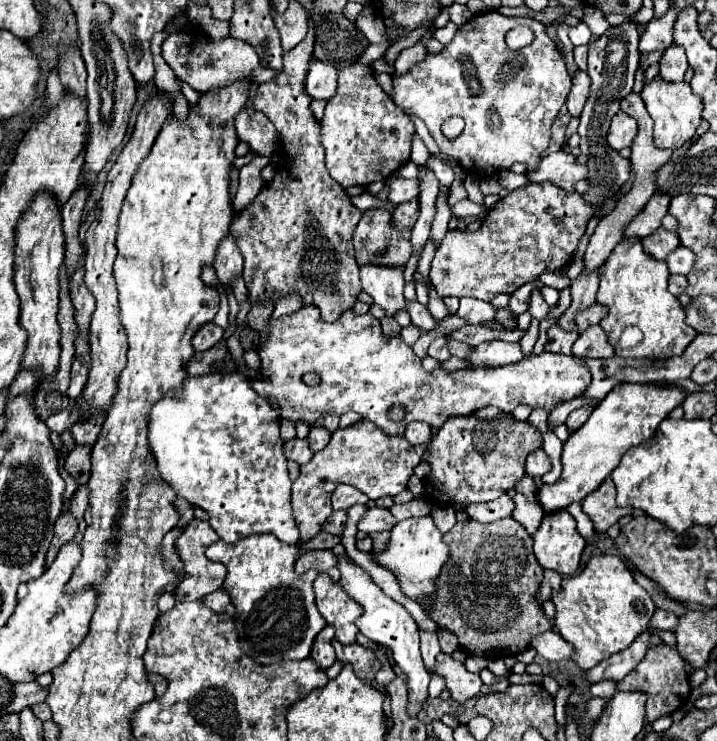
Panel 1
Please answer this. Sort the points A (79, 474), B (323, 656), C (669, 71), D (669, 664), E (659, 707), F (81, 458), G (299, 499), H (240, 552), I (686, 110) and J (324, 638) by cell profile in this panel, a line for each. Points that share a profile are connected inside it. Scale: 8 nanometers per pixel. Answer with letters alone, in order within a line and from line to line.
A F
B J
C
D E
G
H
I

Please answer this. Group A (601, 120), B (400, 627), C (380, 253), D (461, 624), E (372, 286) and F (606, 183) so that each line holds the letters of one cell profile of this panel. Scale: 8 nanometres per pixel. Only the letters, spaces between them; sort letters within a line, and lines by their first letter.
A F
B
C
D
E

